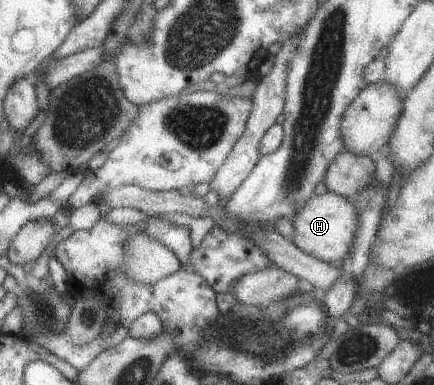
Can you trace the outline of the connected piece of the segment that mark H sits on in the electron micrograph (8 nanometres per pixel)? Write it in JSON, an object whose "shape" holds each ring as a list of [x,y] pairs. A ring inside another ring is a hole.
{"shape":[[[327,191],[323,195],[312,195],[290,220],[294,228],[291,242],[298,249],[320,261],[339,265],[348,255],[353,244],[358,214],[348,198]]]}

